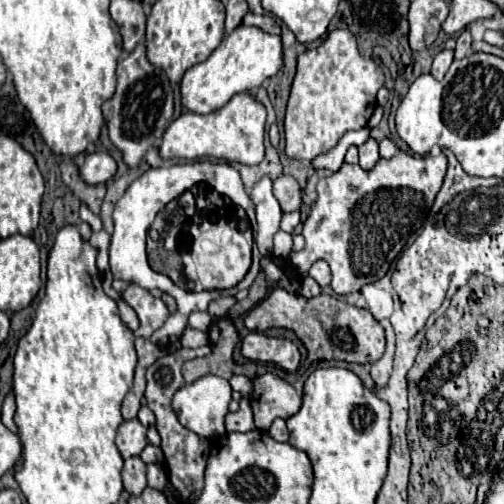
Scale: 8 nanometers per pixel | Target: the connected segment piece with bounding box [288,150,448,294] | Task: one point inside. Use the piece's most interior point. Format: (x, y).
(361, 220)

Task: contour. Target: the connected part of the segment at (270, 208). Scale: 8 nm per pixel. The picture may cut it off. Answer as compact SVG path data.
M262 178L252 188L250 198L256 204L256 220L258 220L258 234L256 234L256 246L262 256L272 252L272 238L280 230L280 218L282 210L278 200L272 194L272 180Z

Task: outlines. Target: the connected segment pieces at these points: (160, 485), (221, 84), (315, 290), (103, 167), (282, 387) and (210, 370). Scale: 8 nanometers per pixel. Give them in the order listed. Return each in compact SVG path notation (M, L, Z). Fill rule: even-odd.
M148 464L148 486L160 492L166 488L166 472L158 464Z
M240 24L232 34L224 36L220 46L206 62L192 66L180 80L182 106L194 114L210 114L230 102L234 94L258 88L266 78L276 74L282 66L280 36L266 34L260 28Z
M306 276L304 282L302 282L302 288L300 288L300 294L304 298L314 298L314 296L320 294L320 286L316 286L316 282L310 276Z
M94 152L84 158L84 164L80 166L80 176L86 184L106 184L114 178L116 170L116 160L108 152Z
M266 372L254 378L254 390L250 394L254 410L254 422L258 430L268 430L274 418L290 418L300 410L302 398L298 392L280 376Z
M230 318L214 320L210 324L208 338L210 338L210 348L212 348L210 356L188 360L182 366L182 374L184 374L186 382L194 382L196 378L206 376L206 374L216 374L216 376L222 376L226 380L232 378L234 374L246 374L250 378L262 374L262 370L258 370L258 364L238 366L232 360L232 352L234 352L234 346L238 342L238 336L236 336L236 328L232 326Z

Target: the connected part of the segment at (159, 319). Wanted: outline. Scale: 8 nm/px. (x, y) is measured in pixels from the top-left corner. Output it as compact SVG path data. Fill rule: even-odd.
M130 284L124 294L122 294L122 300L134 308L134 312L138 314L138 320L140 320L140 326L138 330L134 332L136 336L142 336L142 338L150 338L152 332L156 332L168 318L168 308L164 306L164 302L160 298L154 298L148 290L136 286L136 284Z

